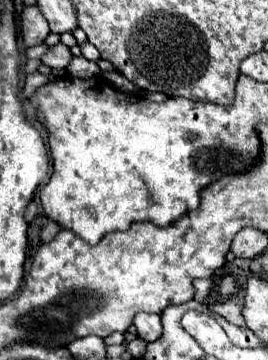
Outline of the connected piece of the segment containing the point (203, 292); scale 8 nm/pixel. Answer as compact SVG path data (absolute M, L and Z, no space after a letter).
M225 263L207 279L195 279L195 301L203 303L211 313L225 317L229 323L245 327L241 315L247 291L247 273L233 263Z

